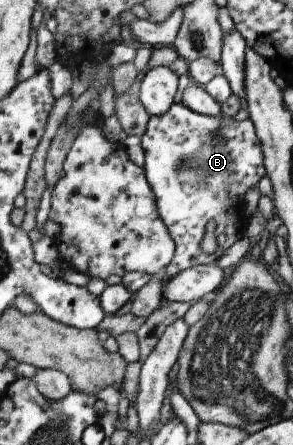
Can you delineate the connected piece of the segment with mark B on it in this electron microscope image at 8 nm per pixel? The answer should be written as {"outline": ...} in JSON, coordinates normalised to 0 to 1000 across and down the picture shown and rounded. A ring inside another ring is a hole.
{"outline":[[[621,227],[590,231],[567,254],[519,261],[502,281],[498,299],[485,308],[485,333],[495,351],[488,378],[532,436],[546,483],[604,551],[597,580],[584,596],[570,600],[570,616],[556,631],[560,645],[577,627],[601,622],[628,607],[679,596],[737,593],[737,587],[765,573],[765,564],[805,537],[840,528],[857,483],[840,479],[833,438],[846,434],[853,420],[874,420],[887,411],[887,402],[911,393],[911,375],[870,276],[850,261],[706,261],[662,249]],[[573,357],[601,362],[601,375],[567,375]],[[713,492],[734,497],[741,506],[730,519],[741,557],[720,571],[696,569],[689,555],[683,555],[696,533],[703,533]]]}

